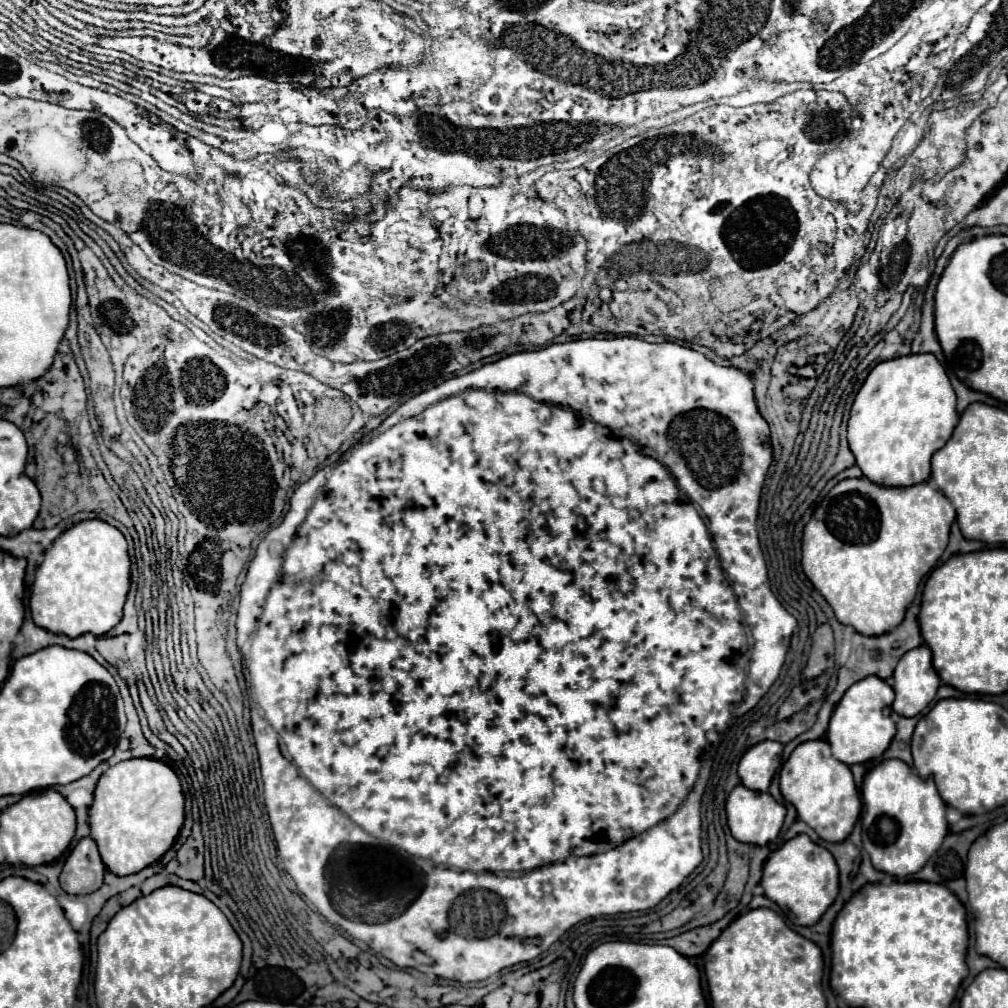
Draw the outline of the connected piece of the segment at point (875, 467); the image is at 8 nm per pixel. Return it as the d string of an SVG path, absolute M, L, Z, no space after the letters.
M908 354L872 368L848 418L848 444L864 476L880 486L914 486L930 478L930 458L958 424L956 394L934 354Z

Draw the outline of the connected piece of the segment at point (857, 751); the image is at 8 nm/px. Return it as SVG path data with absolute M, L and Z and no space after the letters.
M870 676L850 686L842 696L842 700L838 702L838 706L834 708L834 714L830 718L830 726L826 732L826 740L832 746L834 758L848 766L880 758L896 734L896 724L890 716L892 702L894 702L894 690L882 678Z

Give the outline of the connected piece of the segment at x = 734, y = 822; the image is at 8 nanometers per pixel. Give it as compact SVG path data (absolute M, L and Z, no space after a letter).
M738 784L726 800L726 814L728 814L730 832L738 842L764 846L778 836L778 832L784 824L786 808L780 802L776 802L770 792L756 792L756 790L750 790L750 788Z

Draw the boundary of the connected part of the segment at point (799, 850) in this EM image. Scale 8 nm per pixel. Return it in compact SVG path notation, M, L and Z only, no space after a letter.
M798 834L768 856L760 884L770 900L794 914L796 924L812 926L838 896L838 866L826 848L812 842L808 834Z

